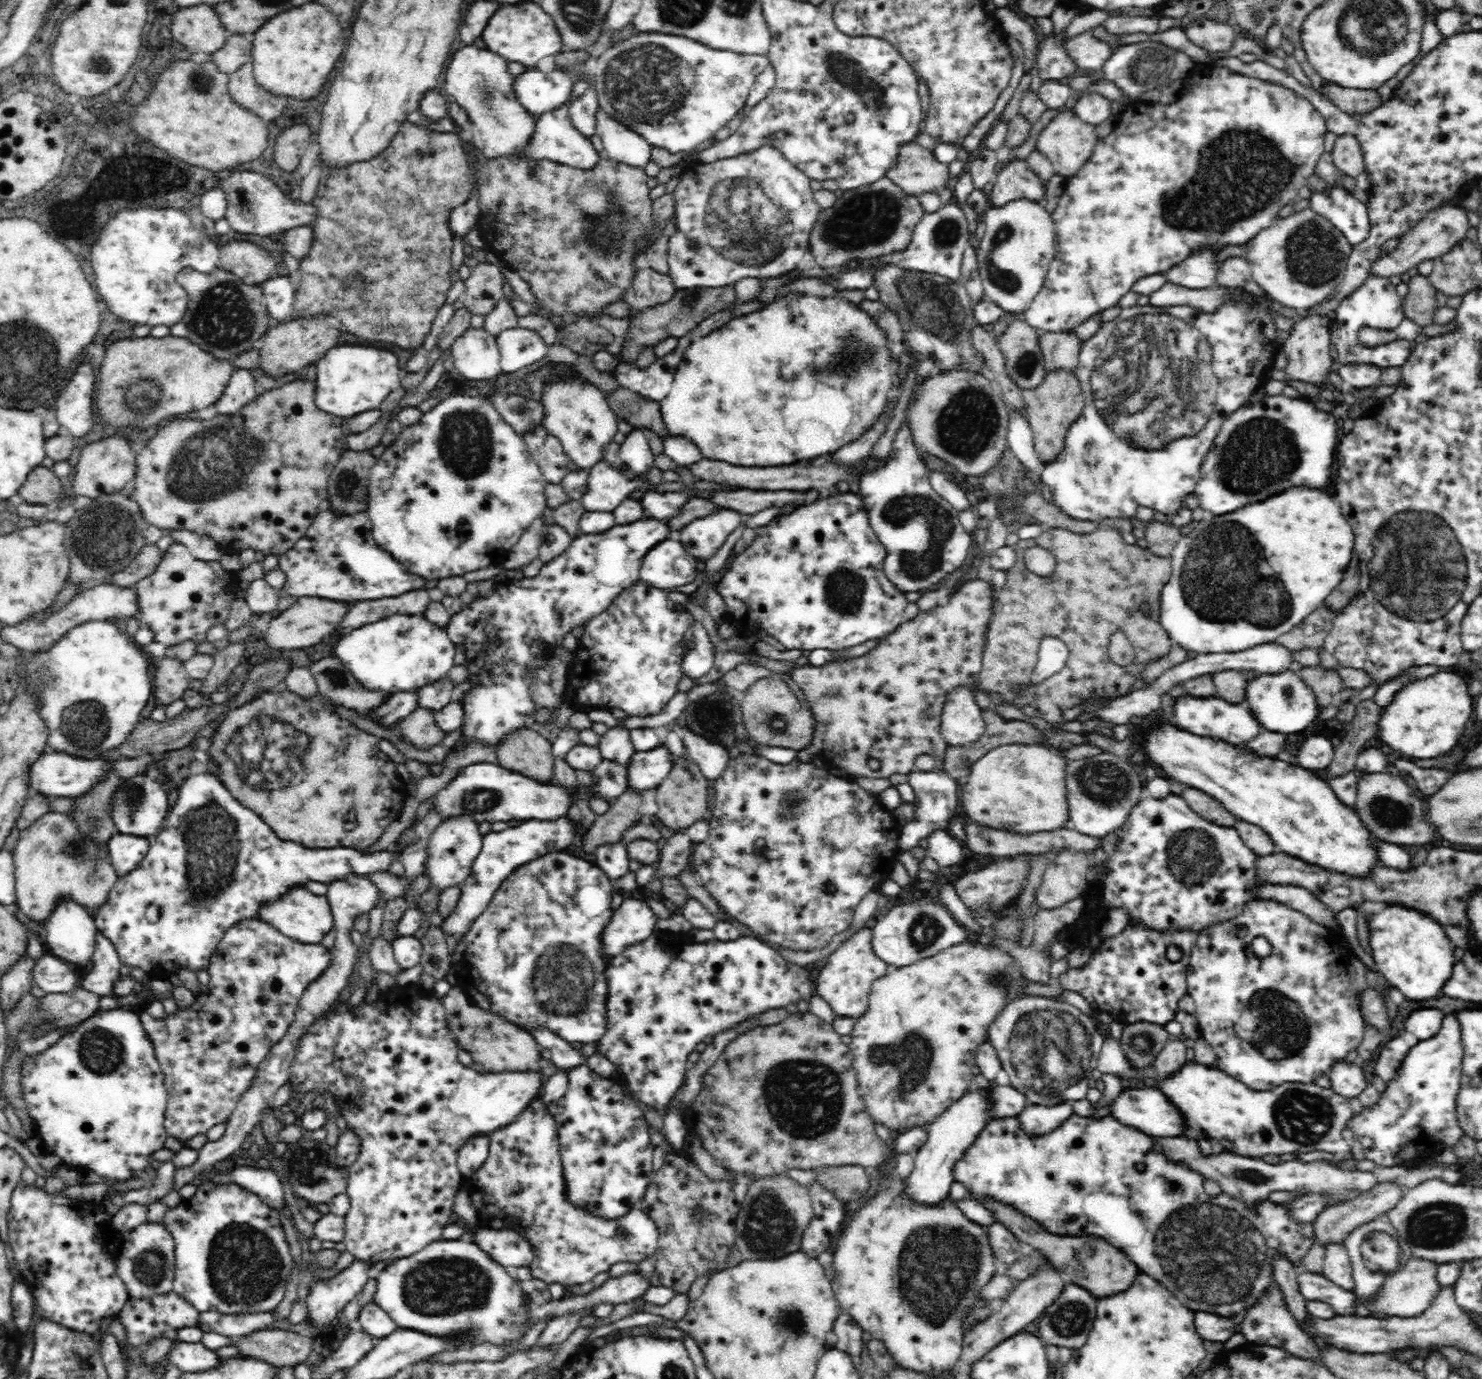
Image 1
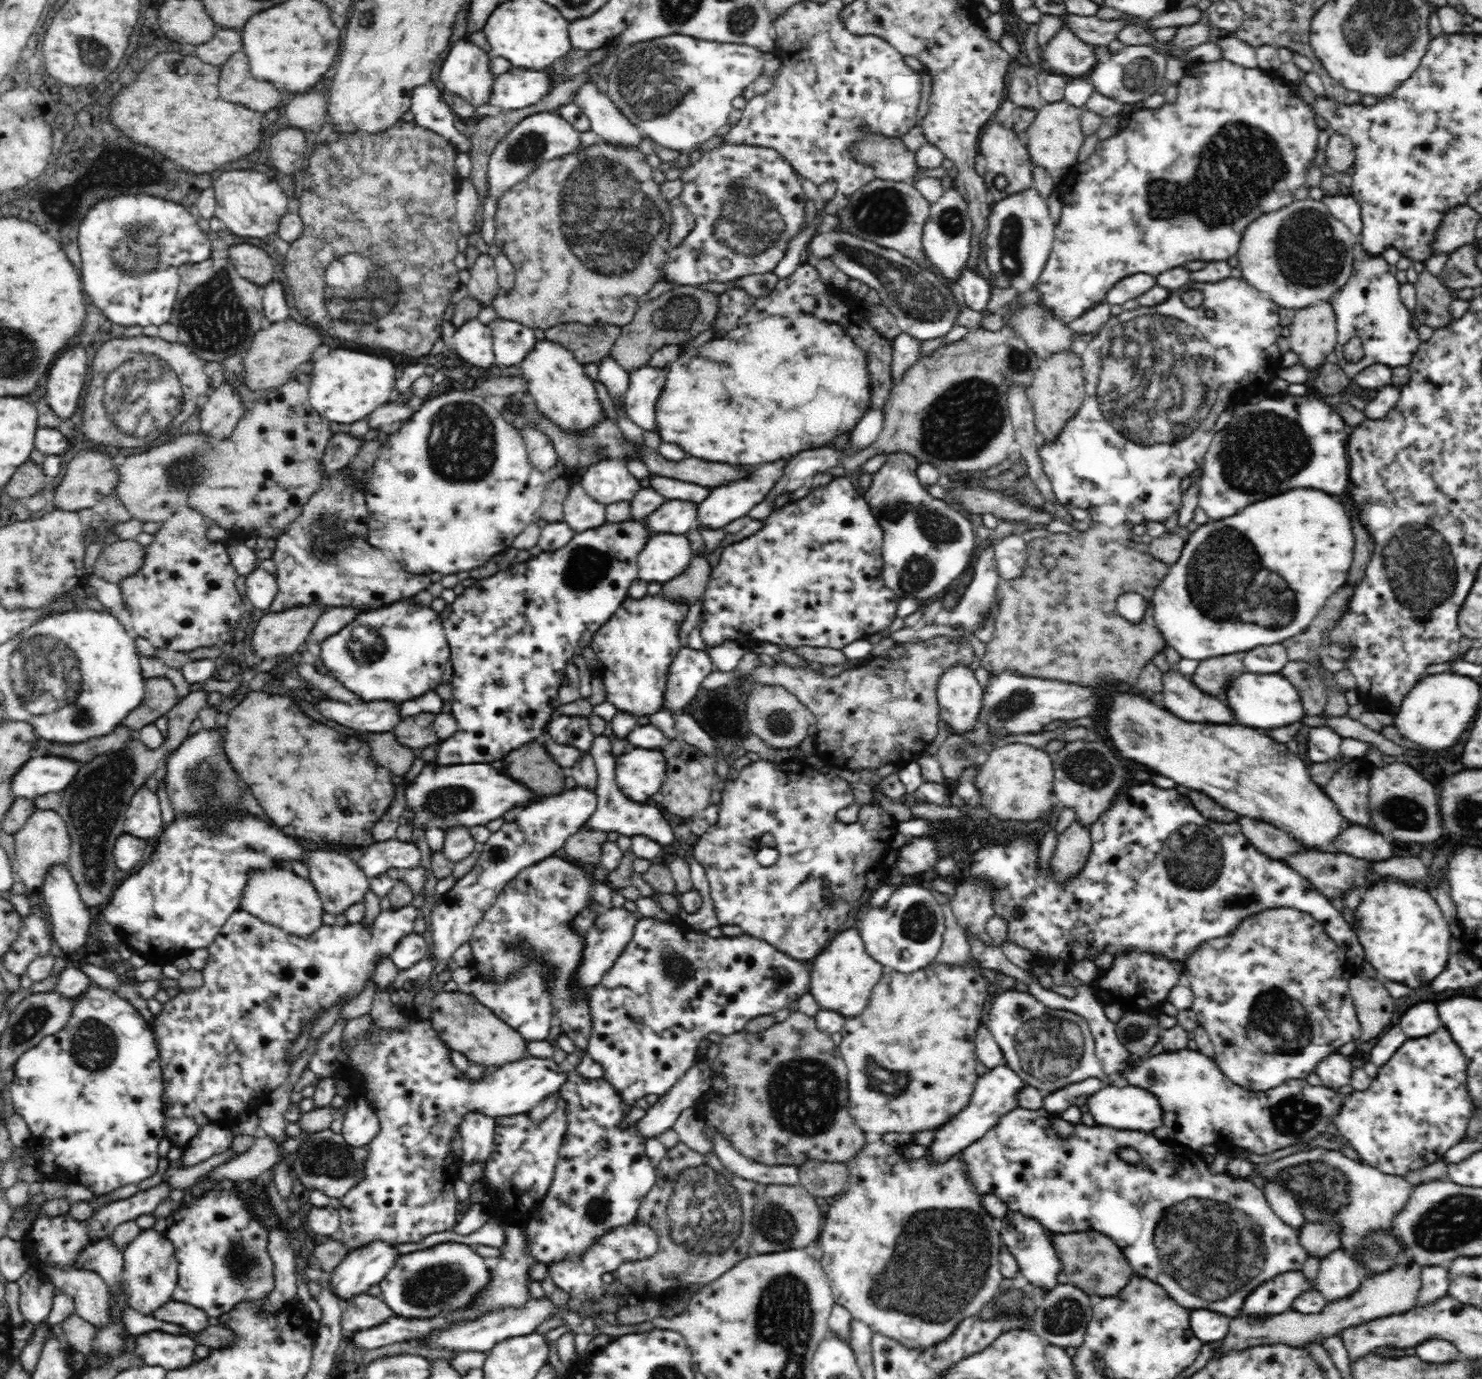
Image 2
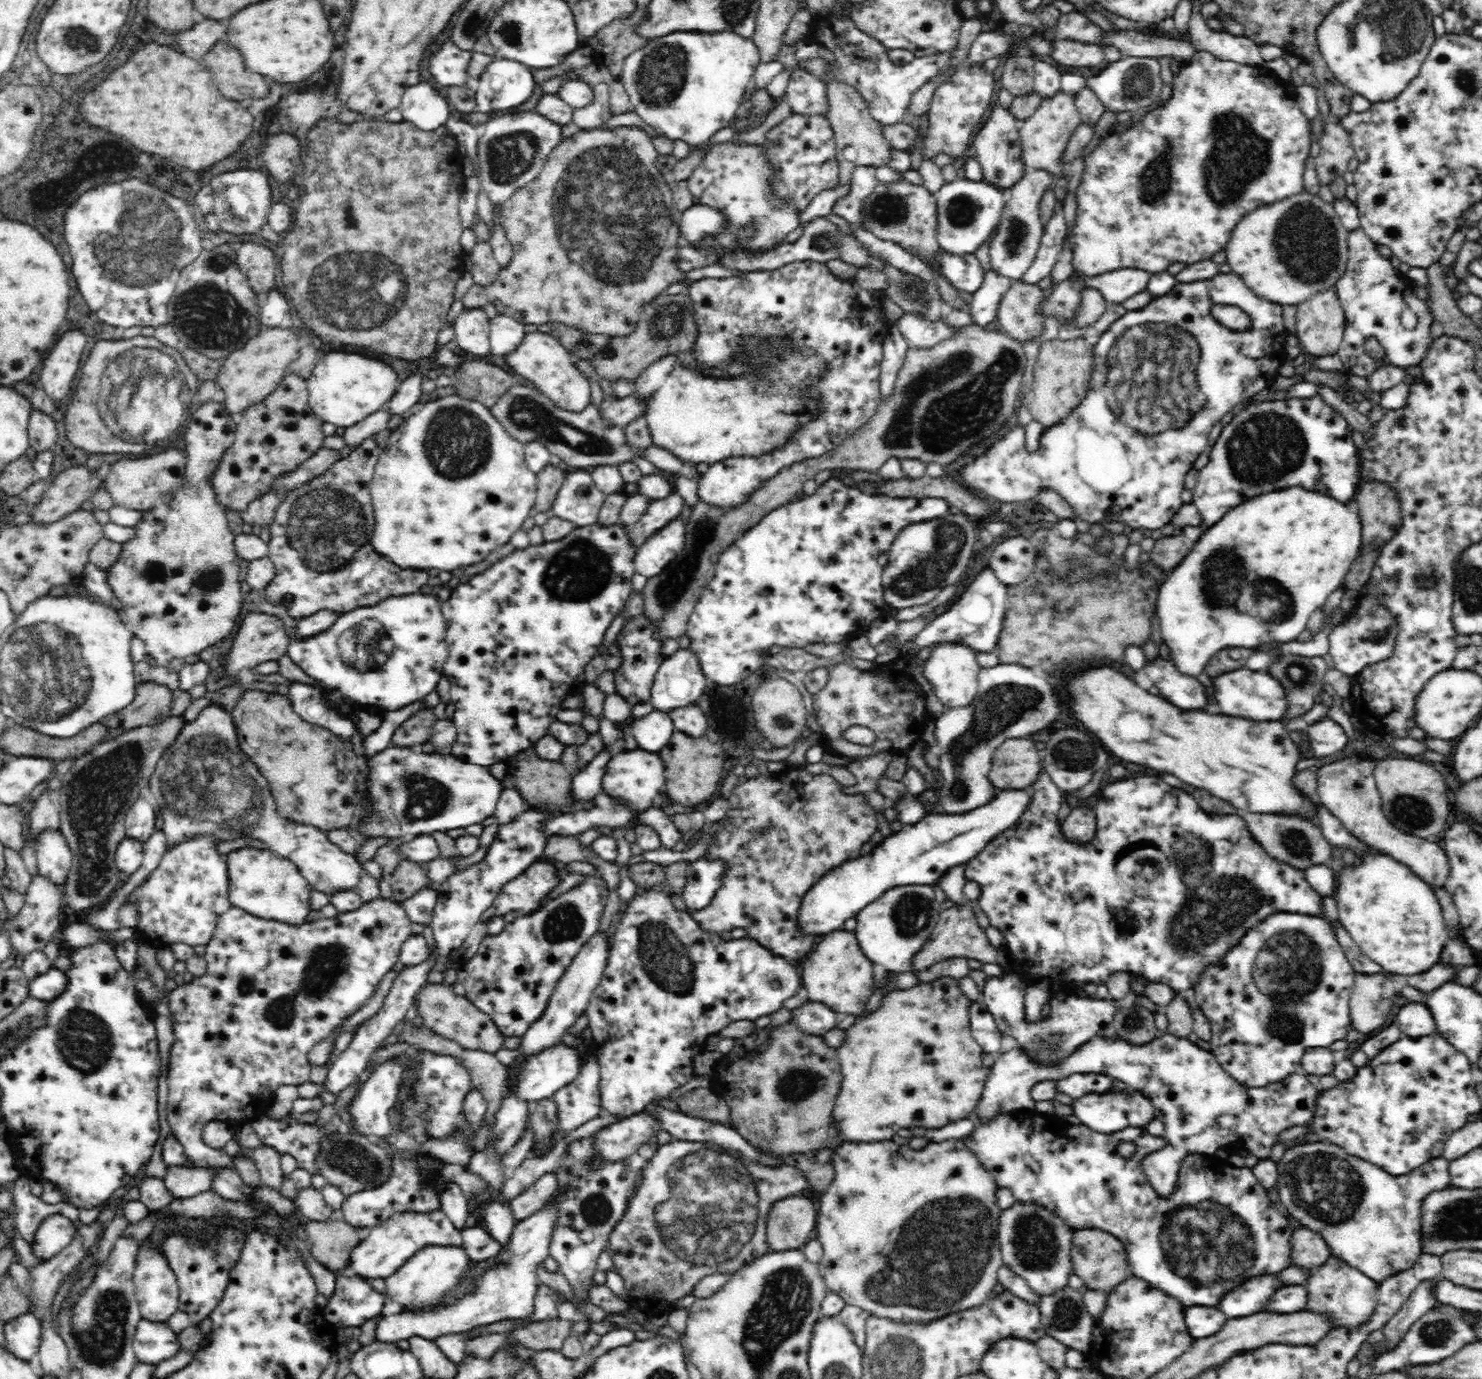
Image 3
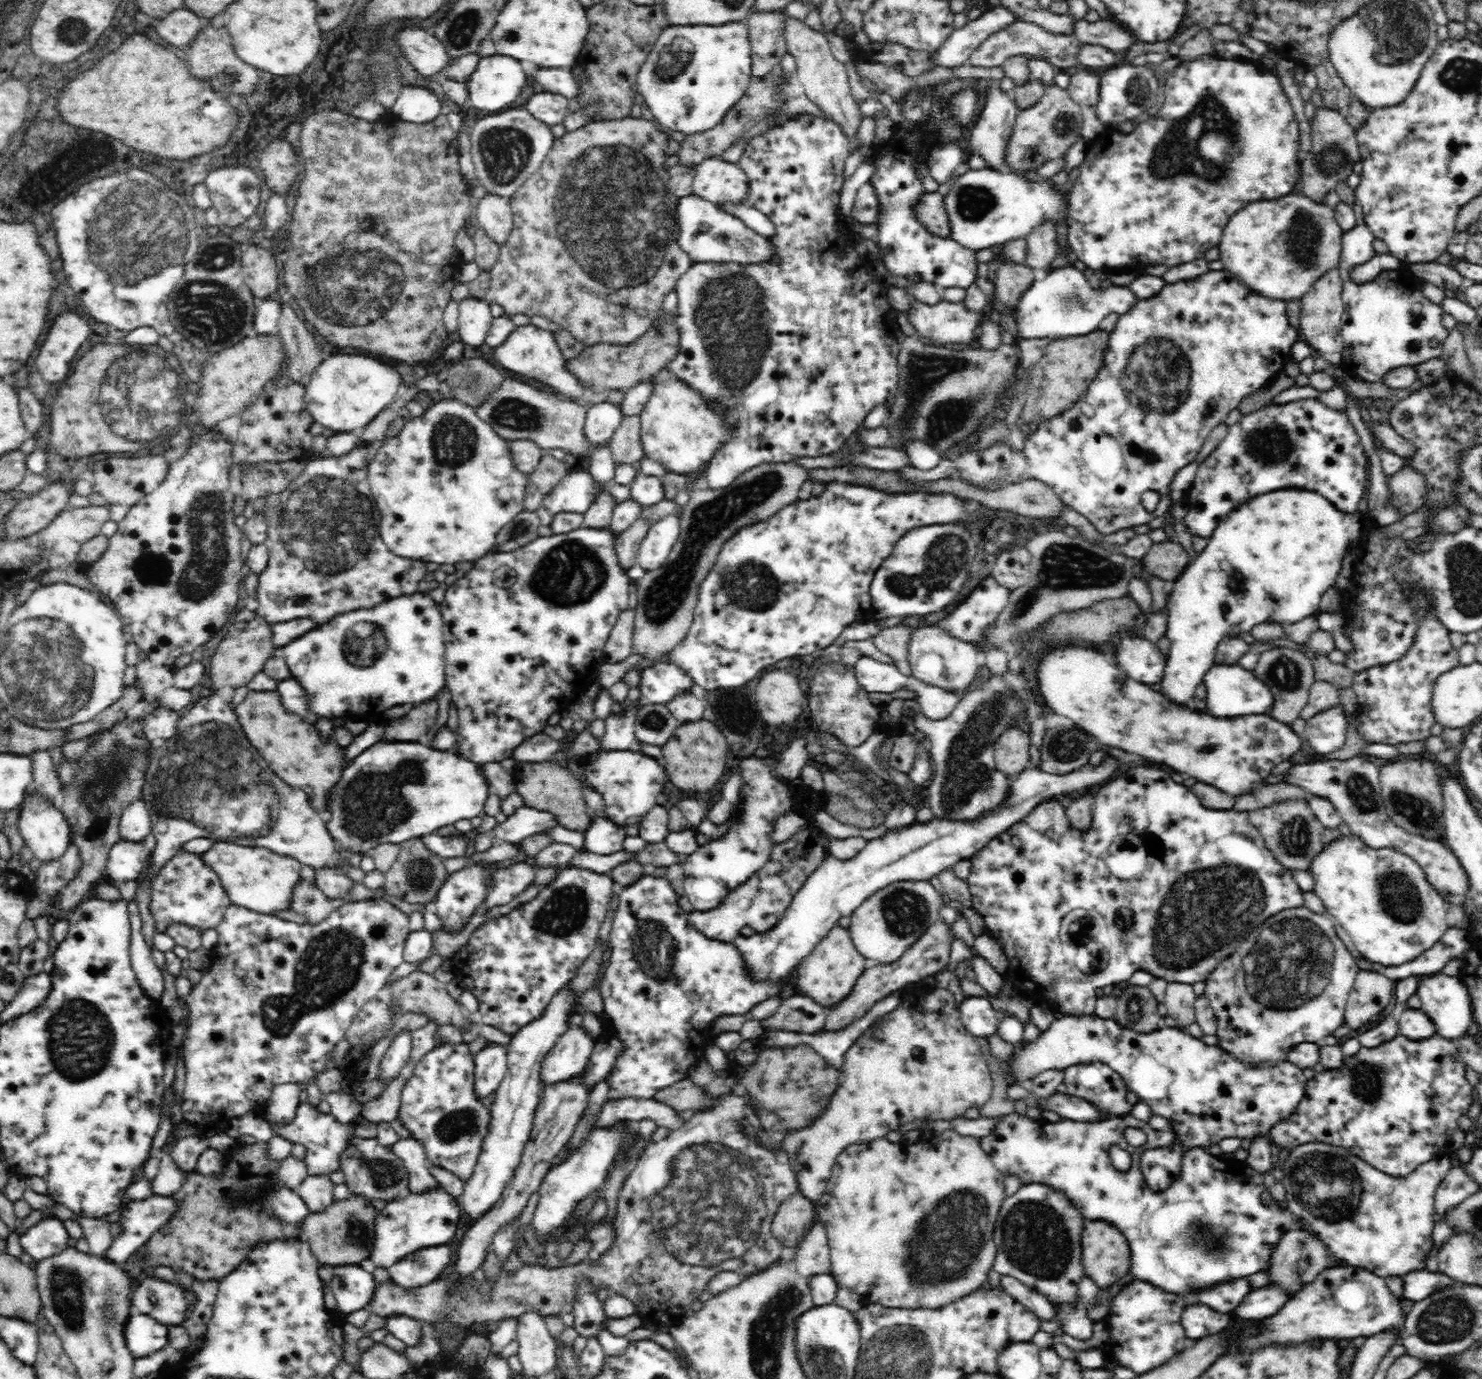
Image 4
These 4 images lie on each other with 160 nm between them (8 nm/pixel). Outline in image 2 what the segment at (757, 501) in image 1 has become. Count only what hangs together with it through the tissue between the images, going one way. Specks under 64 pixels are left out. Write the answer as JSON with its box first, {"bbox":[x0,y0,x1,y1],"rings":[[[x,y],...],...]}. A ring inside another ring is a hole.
{"bbox":[650,475,710,504],"rings":[[[658,475],[651,480],[650,487],[666,499],[689,500],[696,504],[701,503],[710,494],[710,487]]]}

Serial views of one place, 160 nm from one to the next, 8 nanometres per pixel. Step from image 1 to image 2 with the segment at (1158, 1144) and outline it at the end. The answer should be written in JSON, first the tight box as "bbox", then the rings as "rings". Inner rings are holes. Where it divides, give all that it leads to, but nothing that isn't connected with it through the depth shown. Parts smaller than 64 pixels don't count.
{"bbox":[1224,1147,1414,1257],"rings":[[[1313,1147],[1310,1151],[1298,1151],[1271,1163],[1260,1164],[1249,1161],[1248,1158],[1230,1158],[1225,1166],[1224,1173],[1232,1178],[1252,1180],[1258,1176],[1280,1187],[1289,1190],[1305,1213],[1307,1222],[1337,1222],[1341,1226],[1341,1246],[1347,1250],[1350,1257],[1354,1257],[1354,1248],[1362,1244],[1370,1230],[1393,1230],[1394,1214],[1402,1211],[1414,1192],[1413,1186],[1398,1175],[1384,1174],[1381,1170],[1364,1163],[1358,1163],[1336,1150],[1327,1150],[1323,1147]]]}

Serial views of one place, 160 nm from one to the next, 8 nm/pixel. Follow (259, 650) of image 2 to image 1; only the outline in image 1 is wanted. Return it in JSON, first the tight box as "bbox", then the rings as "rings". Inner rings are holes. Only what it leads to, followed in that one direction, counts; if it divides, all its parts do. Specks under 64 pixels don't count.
{"bbox":[266,597,348,652],"rings":[[[300,597],[297,602],[285,612],[276,613],[270,628],[266,630],[266,642],[272,648],[282,648],[283,652],[290,648],[306,648],[316,646],[320,640],[324,640],[328,634],[332,634],[348,612],[348,606],[342,602],[326,602],[318,597]]]}

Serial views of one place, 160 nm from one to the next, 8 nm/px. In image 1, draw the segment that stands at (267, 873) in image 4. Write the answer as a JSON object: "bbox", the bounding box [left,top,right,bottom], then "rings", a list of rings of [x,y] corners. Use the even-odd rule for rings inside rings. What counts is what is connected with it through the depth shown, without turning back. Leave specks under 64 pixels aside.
{"bbox":[259,887,334,943],"rings":[[[292,887],[282,898],[264,905],[259,918],[275,926],[284,936],[304,943],[319,943],[334,928],[331,908],[325,896],[313,894],[307,887]]]}

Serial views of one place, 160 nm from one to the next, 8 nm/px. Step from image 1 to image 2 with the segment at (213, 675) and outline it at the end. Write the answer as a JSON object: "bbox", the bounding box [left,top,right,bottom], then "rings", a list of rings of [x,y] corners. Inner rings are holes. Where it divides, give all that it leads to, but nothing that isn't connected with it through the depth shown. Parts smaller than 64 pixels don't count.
{"bbox":[57,689,211,908],"rings":[[[197,689],[182,698],[167,712],[168,738],[158,750],[148,750],[140,740],[128,741],[123,749],[98,755],[90,762],[82,764],[80,772],[75,774],[65,788],[64,802],[57,810],[67,826],[71,838],[69,872],[76,883],[81,899],[88,907],[101,908],[106,905],[120,881],[116,880],[117,868],[114,864],[113,848],[116,838],[124,833],[126,808],[146,780],[154,775],[154,770],[168,754],[181,745],[188,735],[189,728],[198,713],[210,706],[211,693],[206,689]]]}

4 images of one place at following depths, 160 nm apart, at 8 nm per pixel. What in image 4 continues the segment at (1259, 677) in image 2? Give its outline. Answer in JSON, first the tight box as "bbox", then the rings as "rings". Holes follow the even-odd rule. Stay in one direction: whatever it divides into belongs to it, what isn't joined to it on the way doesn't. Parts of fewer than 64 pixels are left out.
{"bbox":[1204,663,1273,718],"rings":[[[1215,663],[1204,675],[1204,686],[1206,686],[1206,708],[1208,712],[1218,718],[1236,718],[1246,714],[1269,714],[1273,701],[1270,691],[1262,686],[1261,680],[1256,680],[1248,670],[1240,668],[1239,664]]]}

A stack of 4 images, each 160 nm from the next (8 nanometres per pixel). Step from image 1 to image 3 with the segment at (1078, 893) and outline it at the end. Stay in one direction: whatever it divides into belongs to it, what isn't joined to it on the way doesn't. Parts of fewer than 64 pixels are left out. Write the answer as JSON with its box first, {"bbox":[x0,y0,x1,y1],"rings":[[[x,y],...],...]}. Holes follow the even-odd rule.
{"bbox":[1062,804,1097,843],"rings":[[[1092,804],[1071,808],[1070,814],[1064,818],[1062,831],[1070,841],[1086,843],[1094,838],[1097,829],[1095,809]]]}

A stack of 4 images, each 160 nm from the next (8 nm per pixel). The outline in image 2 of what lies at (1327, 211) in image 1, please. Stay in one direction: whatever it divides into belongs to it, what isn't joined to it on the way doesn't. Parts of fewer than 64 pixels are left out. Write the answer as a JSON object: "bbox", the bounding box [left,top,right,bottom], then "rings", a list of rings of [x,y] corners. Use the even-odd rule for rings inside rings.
{"bbox":[1321,194,1363,237],"rings":[[[1342,194],[1334,196],[1325,196],[1321,198],[1322,203],[1328,207],[1328,210],[1334,218],[1343,222],[1355,237],[1360,237],[1363,229],[1361,219],[1361,206],[1355,200],[1352,194]]]}

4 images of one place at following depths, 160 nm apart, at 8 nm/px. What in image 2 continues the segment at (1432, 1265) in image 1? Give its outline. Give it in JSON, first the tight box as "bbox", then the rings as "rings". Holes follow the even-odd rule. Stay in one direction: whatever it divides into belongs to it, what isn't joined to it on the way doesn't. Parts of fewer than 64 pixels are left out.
{"bbox":[1216,1261,1423,1357],"rings":[[[1413,1261],[1400,1265],[1379,1275],[1362,1276],[1361,1286],[1350,1297],[1328,1302],[1322,1311],[1314,1314],[1304,1314],[1294,1310],[1284,1311],[1264,1322],[1256,1322],[1252,1318],[1234,1318],[1230,1322],[1230,1332],[1222,1342],[1216,1357],[1232,1350],[1241,1351],[1252,1346],[1272,1345],[1281,1343],[1288,1346],[1306,1346],[1307,1343],[1320,1344],[1323,1339],[1335,1338],[1342,1330],[1374,1319],[1392,1314],[1402,1314],[1417,1306],[1421,1289],[1421,1274],[1423,1267]]]}

